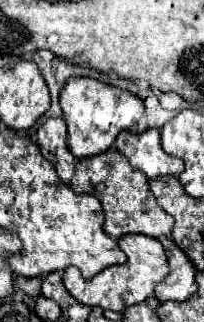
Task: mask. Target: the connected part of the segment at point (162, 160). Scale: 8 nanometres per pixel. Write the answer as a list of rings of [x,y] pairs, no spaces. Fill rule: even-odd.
[[[125,130],[117,136],[115,150],[119,150],[129,164],[141,170],[149,180],[159,176],[179,176],[183,170],[181,158],[163,152],[159,130],[147,130],[143,134],[131,134]]]

